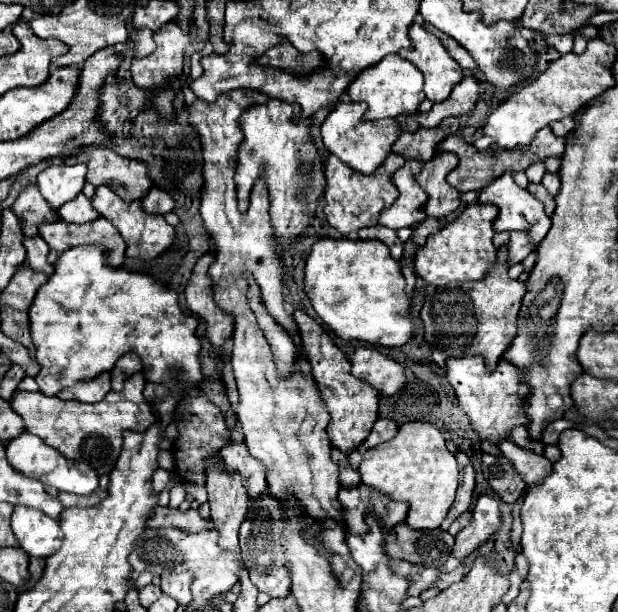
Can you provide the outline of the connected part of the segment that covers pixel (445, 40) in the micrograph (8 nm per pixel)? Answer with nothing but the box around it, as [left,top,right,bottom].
[424,23,476,69]

